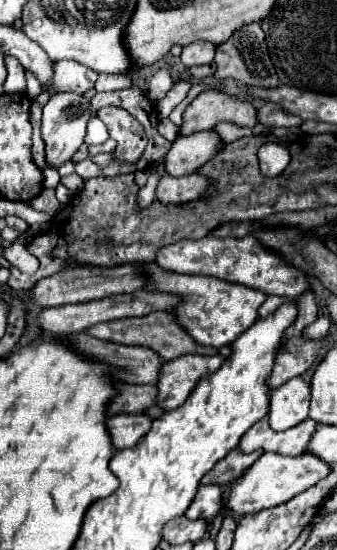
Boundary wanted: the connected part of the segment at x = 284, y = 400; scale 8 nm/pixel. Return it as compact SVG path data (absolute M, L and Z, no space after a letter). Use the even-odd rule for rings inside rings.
M291 378L271 392L269 424L273 430L287 430L303 422L309 414L311 388L303 378Z

